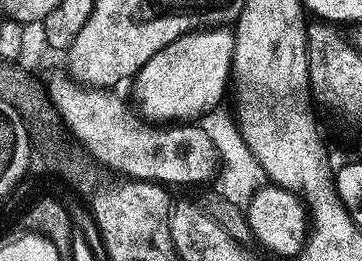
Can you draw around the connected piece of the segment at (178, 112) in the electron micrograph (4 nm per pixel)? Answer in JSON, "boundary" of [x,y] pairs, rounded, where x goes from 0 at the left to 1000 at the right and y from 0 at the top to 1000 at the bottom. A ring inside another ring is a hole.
{"boundary":[[[627,103],[583,115],[533,115],[492,142],[481,161],[448,176],[376,272],[365,322],[365,368],[387,410],[384,441],[409,467],[530,467],[619,383],[619,349],[635,337],[641,284],[641,211],[646,207],[649,134]]]}

